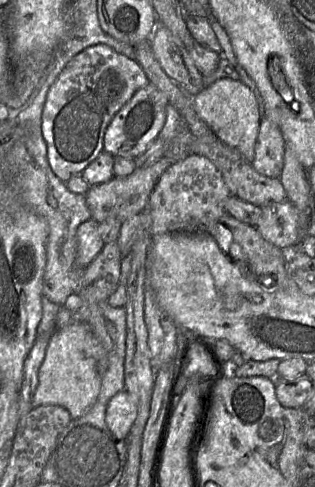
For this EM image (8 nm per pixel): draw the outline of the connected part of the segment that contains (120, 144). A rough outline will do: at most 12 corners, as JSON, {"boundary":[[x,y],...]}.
{"boundary":[[153,84],[115,114],[103,151],[136,159],[159,137],[168,100]]}

